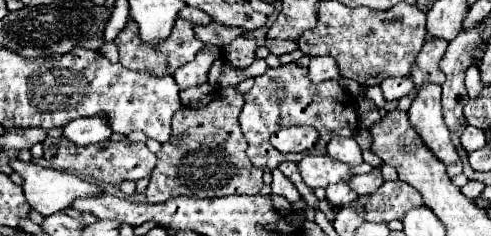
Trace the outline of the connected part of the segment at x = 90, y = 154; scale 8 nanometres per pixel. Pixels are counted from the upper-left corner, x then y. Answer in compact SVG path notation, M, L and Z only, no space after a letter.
M47 138L43 142L45 160L57 168L57 170L75 170L89 174L101 182L109 184L121 184L123 180L141 180L143 176L149 176L155 168L157 156L143 144L143 142L131 142L127 138L123 140L105 140L101 144L89 144L89 146L75 146L67 138Z

